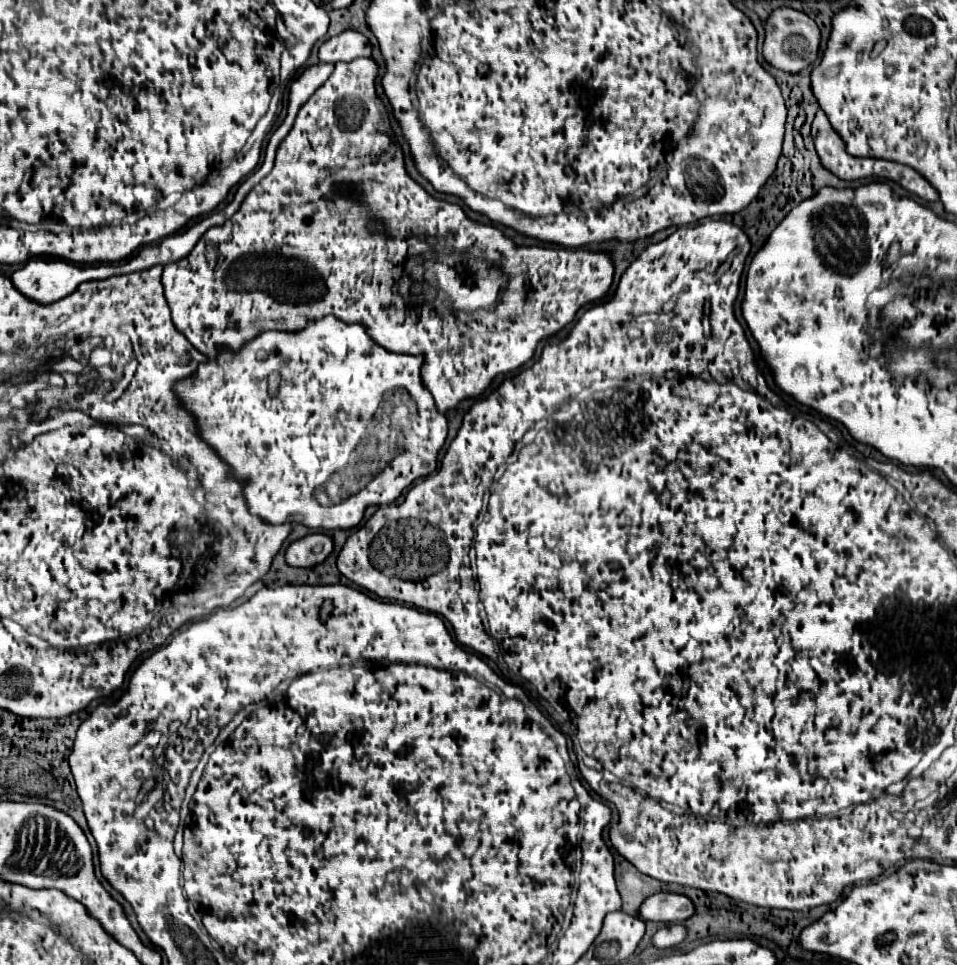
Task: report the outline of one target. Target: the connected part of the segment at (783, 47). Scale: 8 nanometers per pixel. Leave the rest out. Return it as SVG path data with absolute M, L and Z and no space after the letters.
M777 8L765 20L763 56L771 66L775 66L783 72L795 74L795 72L803 70L805 66L809 66L809 62L813 62L817 58L819 40L821 40L819 28L805 12L799 12L795 8Z

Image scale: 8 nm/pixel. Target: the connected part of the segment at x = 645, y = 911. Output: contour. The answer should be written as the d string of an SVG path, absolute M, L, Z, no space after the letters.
M659 892L643 900L637 910L637 918L643 922L683 922L695 912L693 902L687 896Z

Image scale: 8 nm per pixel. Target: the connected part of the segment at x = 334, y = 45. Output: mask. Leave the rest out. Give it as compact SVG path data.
M345 30L331 40L327 40L319 48L319 62L337 64L337 62L351 62L355 58L369 58L371 46L367 38L355 30Z

